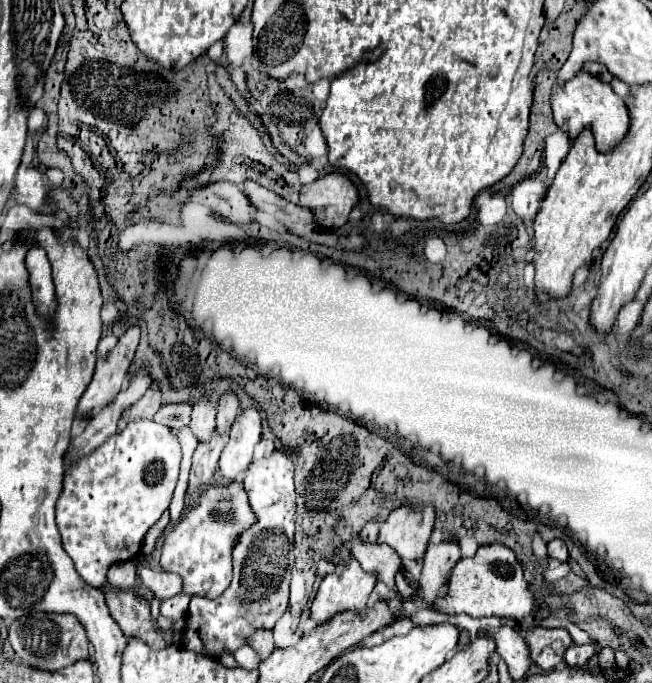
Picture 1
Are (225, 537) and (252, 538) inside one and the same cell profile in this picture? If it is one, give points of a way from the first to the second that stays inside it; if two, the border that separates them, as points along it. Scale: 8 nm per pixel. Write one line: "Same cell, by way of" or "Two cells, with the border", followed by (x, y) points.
Two cells, with the border (224, 592), (231, 584), (233, 547), (236, 540), (250, 526), (257, 522), (257, 516), (250, 506), (243, 484)

